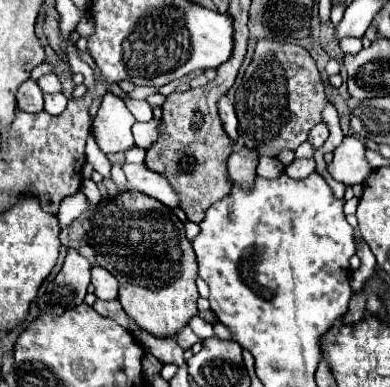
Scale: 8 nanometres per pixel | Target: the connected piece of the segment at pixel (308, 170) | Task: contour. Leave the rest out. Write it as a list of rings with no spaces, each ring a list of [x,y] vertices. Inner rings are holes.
[[[295,159],[287,169],[285,173],[293,179],[303,179],[307,175],[311,175],[315,171],[315,159]]]

